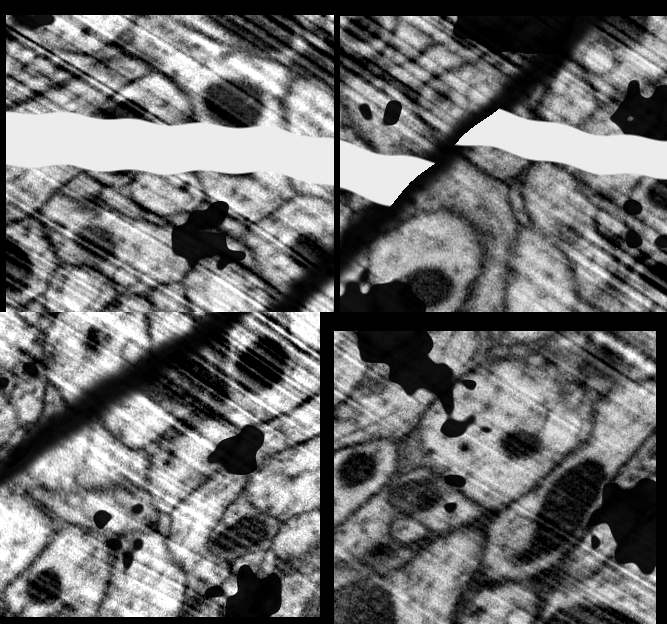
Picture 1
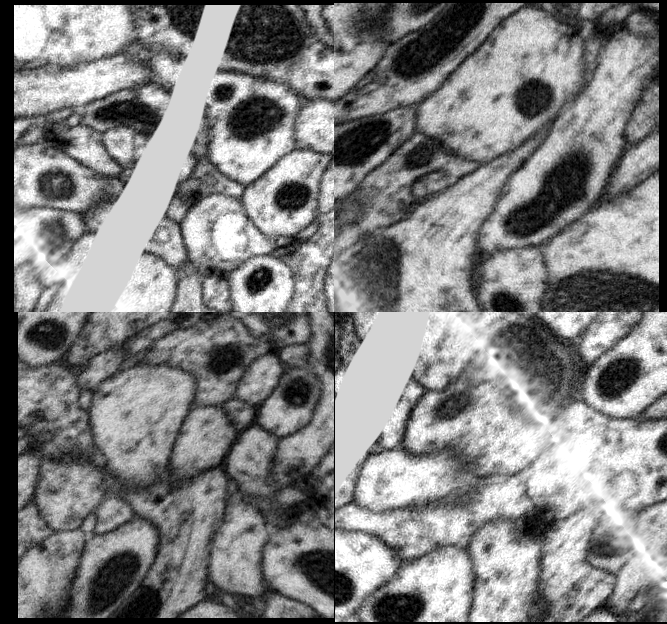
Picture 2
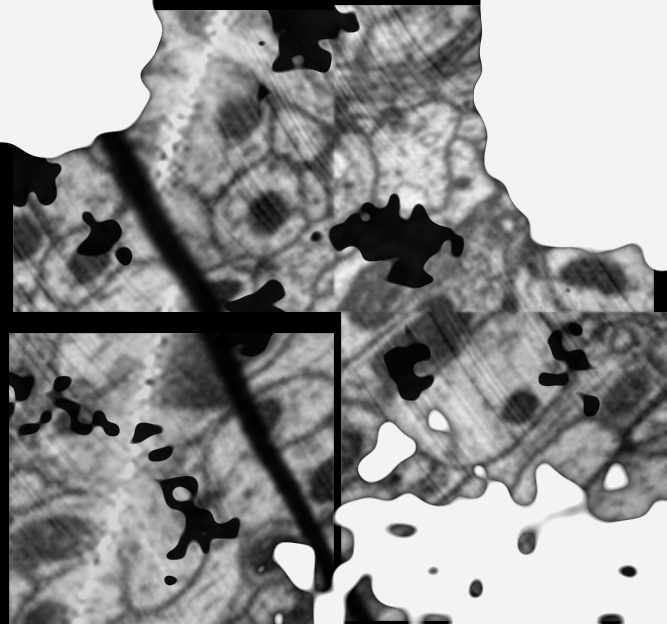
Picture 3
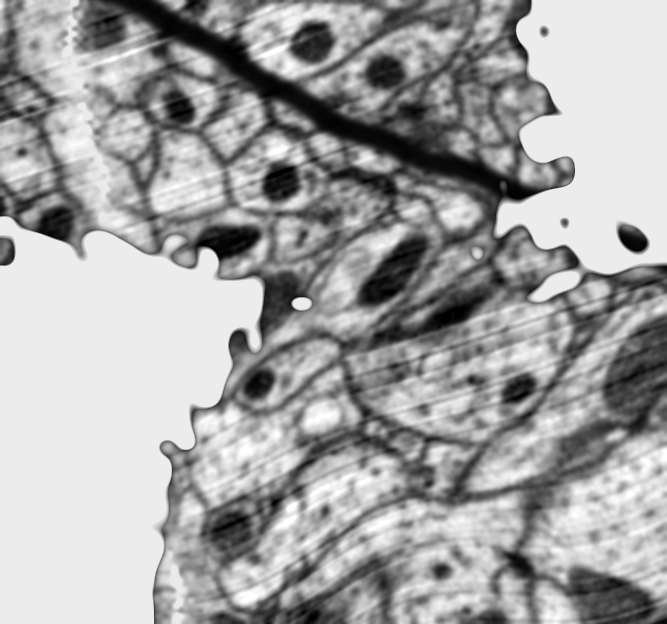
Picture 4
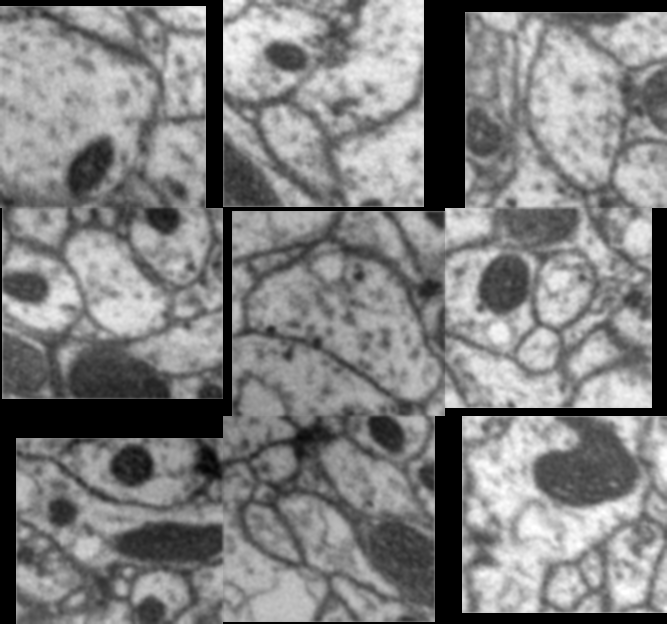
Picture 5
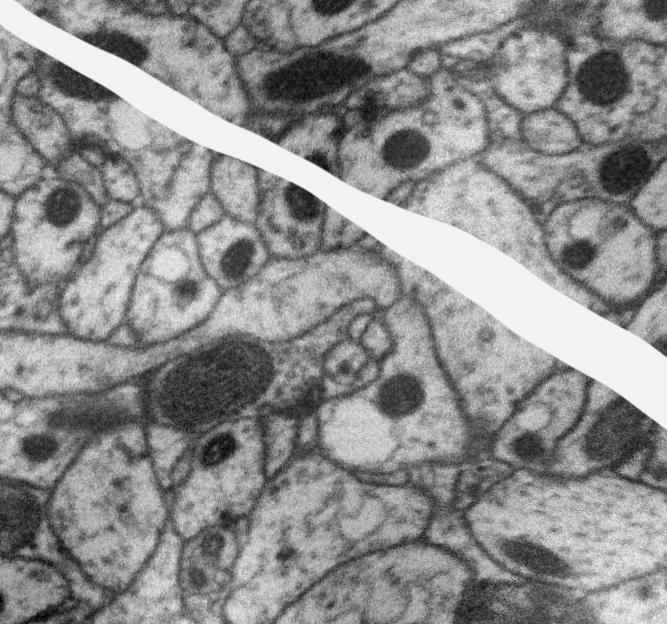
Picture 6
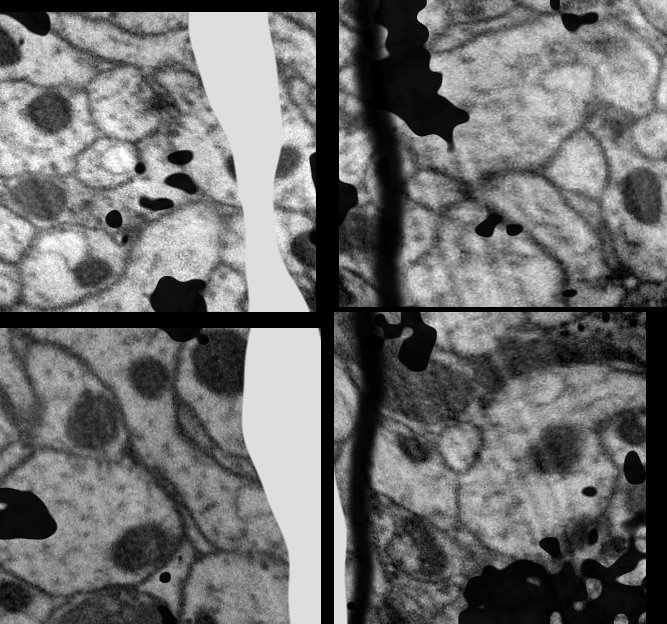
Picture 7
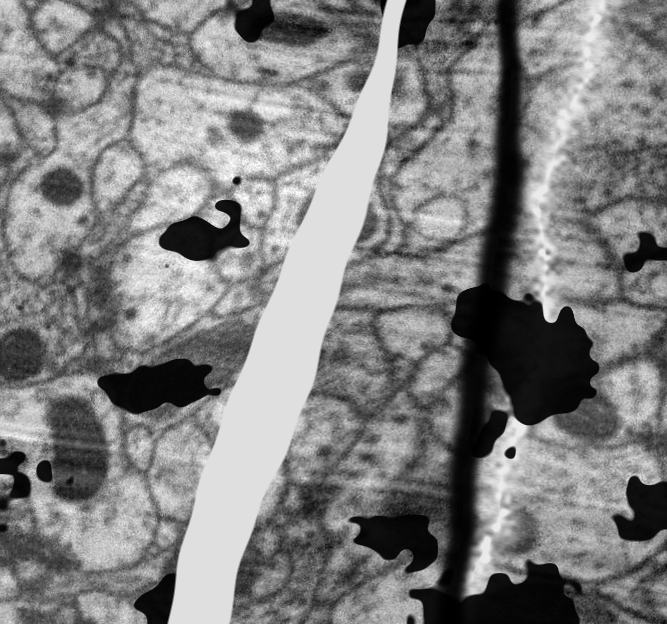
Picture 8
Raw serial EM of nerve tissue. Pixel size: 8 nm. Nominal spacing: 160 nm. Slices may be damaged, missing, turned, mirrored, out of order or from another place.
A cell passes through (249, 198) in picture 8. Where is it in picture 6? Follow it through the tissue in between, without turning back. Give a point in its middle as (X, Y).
(234, 181)

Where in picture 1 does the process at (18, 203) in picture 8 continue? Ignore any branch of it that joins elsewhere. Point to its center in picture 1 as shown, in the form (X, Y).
(77, 293)

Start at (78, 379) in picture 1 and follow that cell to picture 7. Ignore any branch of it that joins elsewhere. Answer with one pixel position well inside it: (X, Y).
(594, 291)

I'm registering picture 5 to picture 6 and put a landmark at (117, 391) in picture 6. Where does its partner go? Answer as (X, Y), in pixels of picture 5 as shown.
(107, 373)

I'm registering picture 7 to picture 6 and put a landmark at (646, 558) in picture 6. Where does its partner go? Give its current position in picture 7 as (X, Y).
(8, 564)

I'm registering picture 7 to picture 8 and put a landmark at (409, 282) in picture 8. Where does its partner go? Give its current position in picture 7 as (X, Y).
(357, 249)

